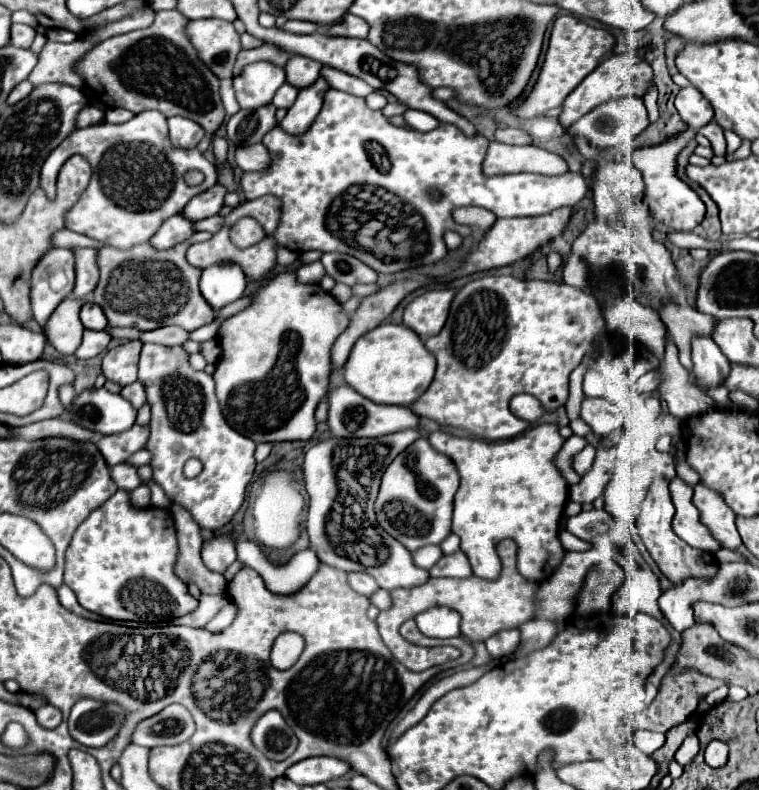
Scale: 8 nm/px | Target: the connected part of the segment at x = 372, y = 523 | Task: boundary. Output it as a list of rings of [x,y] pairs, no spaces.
[[[400,430],[388,436],[380,438],[328,438],[324,442],[314,444],[304,458],[304,482],[306,490],[310,494],[310,506],[308,506],[308,516],[306,520],[306,531],[309,536],[310,548],[316,552],[318,548],[318,558],[320,562],[328,566],[336,566],[338,570],[344,572],[366,572],[384,590],[394,590],[394,588],[412,588],[420,586],[428,580],[428,572],[412,566],[410,552],[400,546],[388,532],[384,532],[376,520],[374,512],[374,502],[380,490],[380,480],[386,470],[386,466],[404,450],[408,448],[416,438],[420,438],[418,430]]]

